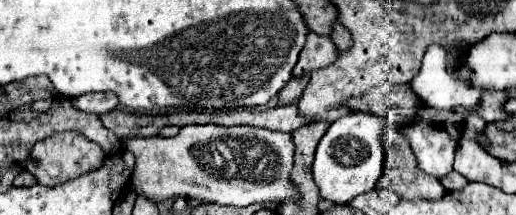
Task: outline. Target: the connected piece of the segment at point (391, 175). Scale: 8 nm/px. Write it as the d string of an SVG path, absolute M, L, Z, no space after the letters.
M387 133L383 137L387 149L385 171L377 187L393 189L399 199L441 199L445 195L445 187L439 179L429 177L419 169L413 151L409 149L409 141L397 133Z

